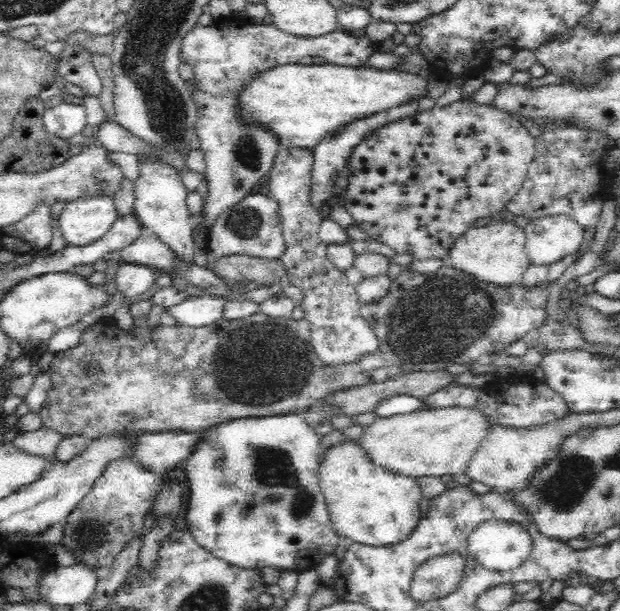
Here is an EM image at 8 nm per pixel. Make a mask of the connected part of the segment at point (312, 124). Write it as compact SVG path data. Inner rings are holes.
M294 63L272 69L253 80L242 94L240 116L264 122L281 138L282 147L314 149L324 137L352 121L384 113L388 109L420 101L430 95L424 74L408 71L348 68L336 65Z

